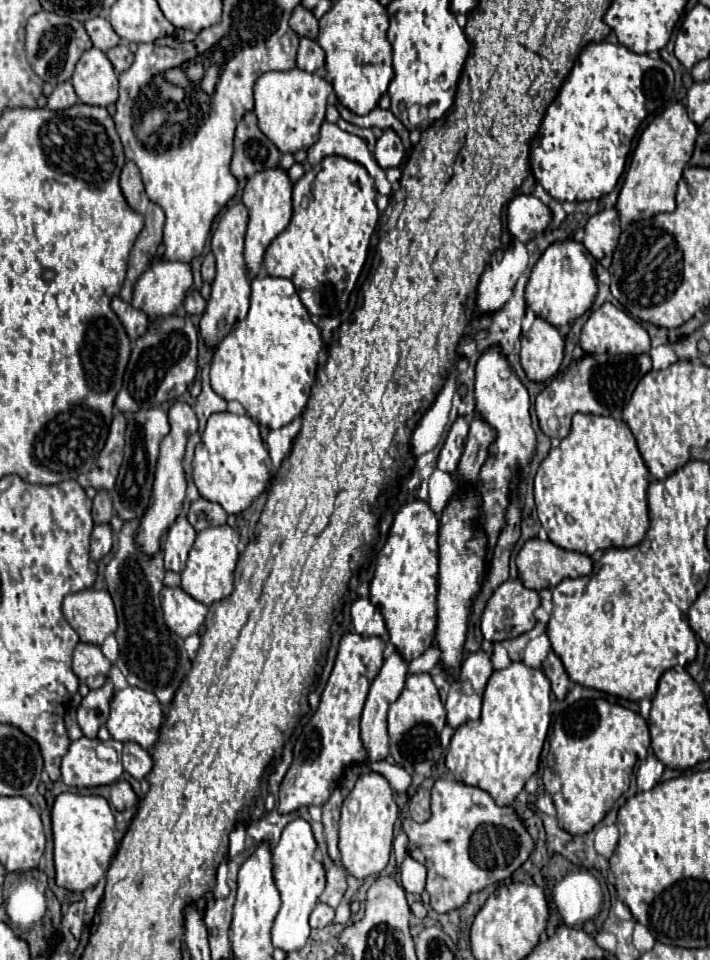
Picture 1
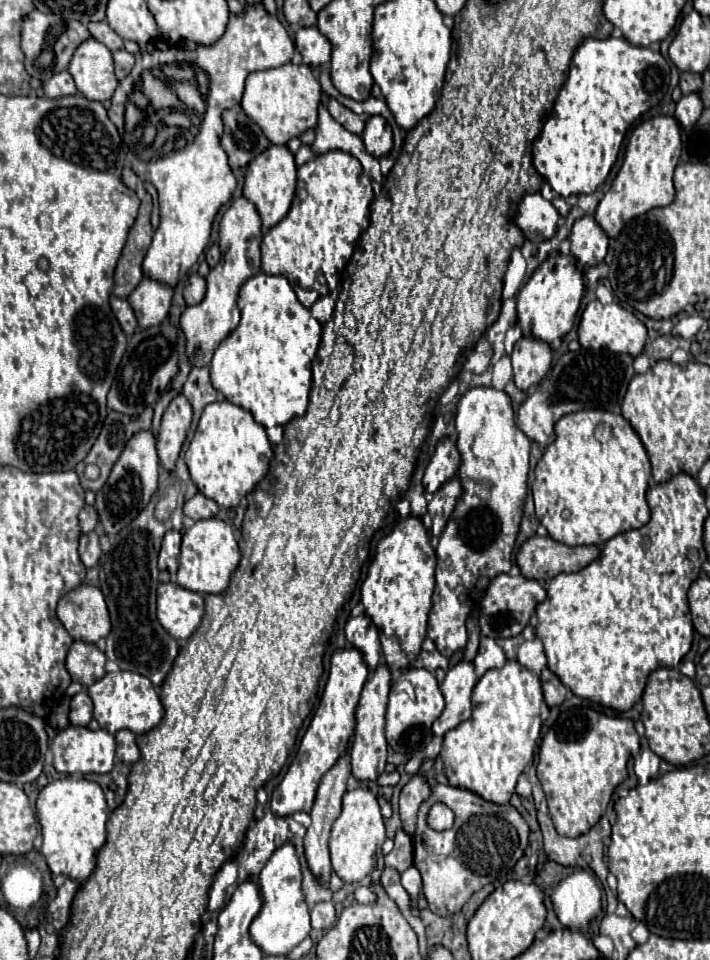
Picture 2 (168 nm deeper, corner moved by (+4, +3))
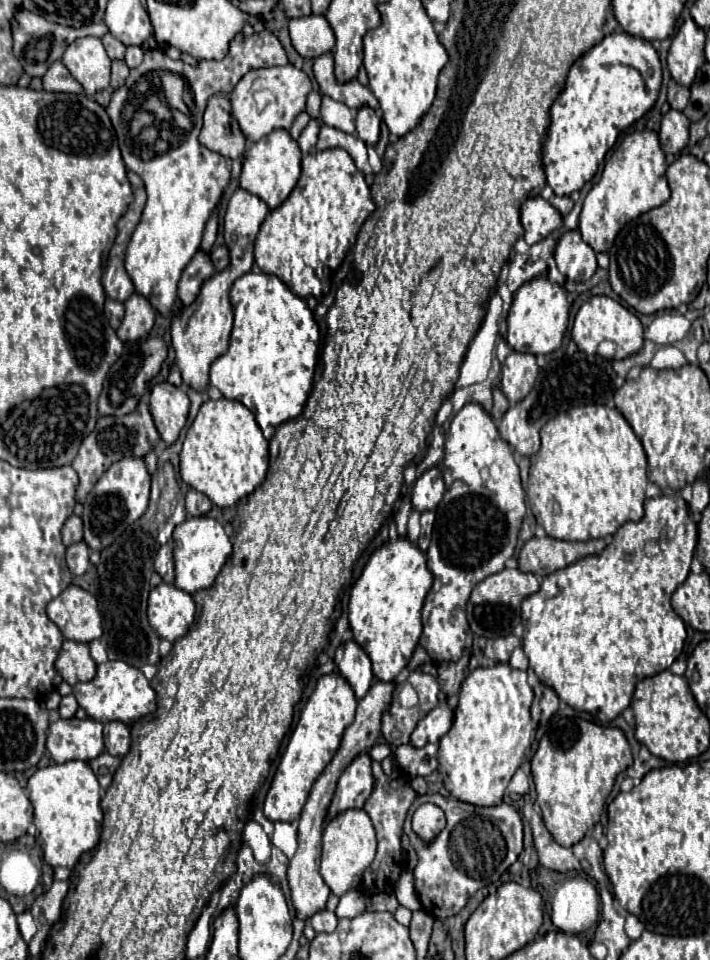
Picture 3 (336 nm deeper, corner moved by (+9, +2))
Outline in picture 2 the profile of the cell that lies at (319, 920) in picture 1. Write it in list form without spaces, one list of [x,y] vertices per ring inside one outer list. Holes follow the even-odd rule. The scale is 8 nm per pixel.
[[[323,901],[311,907],[313,929],[329,929],[335,923],[335,907],[331,901]]]

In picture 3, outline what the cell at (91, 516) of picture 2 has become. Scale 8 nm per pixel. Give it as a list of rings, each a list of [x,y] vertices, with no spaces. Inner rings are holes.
[[[70,516],[62,528],[62,542],[72,546],[82,540],[82,520],[78,516]]]

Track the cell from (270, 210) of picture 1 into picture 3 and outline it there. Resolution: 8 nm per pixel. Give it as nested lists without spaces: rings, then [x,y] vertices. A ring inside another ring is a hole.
[[[284,128],[274,130],[270,136],[254,142],[246,150],[242,176],[240,176],[240,188],[260,196],[270,208],[276,208],[290,196],[292,188],[296,186],[300,178],[300,164],[302,164],[302,152],[298,148],[298,142]]]

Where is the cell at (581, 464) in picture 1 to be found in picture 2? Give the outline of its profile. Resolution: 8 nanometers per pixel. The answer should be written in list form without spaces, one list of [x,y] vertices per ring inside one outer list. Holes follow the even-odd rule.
[[[585,409],[555,425],[555,441],[545,447],[531,485],[537,519],[559,543],[601,545],[619,533],[643,527],[651,513],[645,499],[651,463],[645,447],[621,415]]]

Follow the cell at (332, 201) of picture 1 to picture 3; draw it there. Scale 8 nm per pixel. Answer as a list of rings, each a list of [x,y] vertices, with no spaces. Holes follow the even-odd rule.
[[[332,148],[322,152],[310,152],[302,160],[302,176],[292,194],[278,208],[270,210],[270,214],[262,222],[254,242],[254,262],[260,266],[262,272],[278,276],[300,298],[322,296],[324,286],[342,264],[348,250],[354,246],[364,220],[374,212],[374,208],[376,206],[372,202],[368,184],[364,182],[362,172],[358,172],[354,160],[346,150]]]

